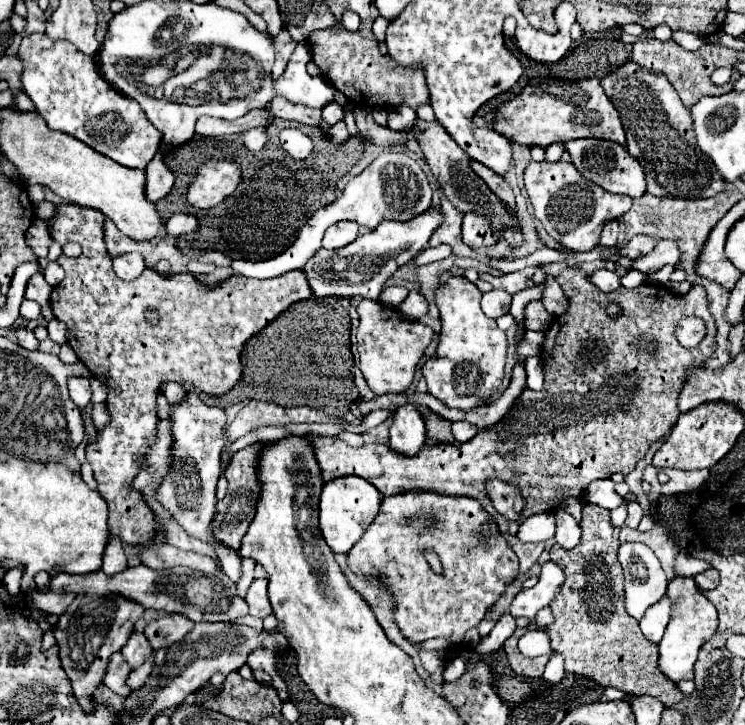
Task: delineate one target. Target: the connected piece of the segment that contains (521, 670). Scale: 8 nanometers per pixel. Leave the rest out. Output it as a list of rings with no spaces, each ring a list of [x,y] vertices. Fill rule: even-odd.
[[[524,627],[524,629],[516,629],[514,635],[510,639],[506,639],[504,643],[504,649],[508,653],[508,661],[510,661],[510,667],[518,673],[518,675],[526,675],[526,677],[540,677],[542,671],[544,671],[544,655],[542,657],[524,657],[518,649],[518,639],[528,631],[528,629],[534,629],[534,627]]]

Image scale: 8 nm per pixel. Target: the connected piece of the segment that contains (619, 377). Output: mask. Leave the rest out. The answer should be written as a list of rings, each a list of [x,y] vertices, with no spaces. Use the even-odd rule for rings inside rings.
[[[566,269],[556,277],[556,281],[570,299],[570,307],[564,315],[552,321],[546,333],[540,353],[544,365],[542,391],[524,389],[508,417],[494,429],[478,433],[474,439],[460,445],[426,445],[418,457],[398,457],[398,453],[386,445],[350,447],[336,437],[310,437],[310,441],[314,441],[318,463],[322,463],[324,481],[358,475],[370,481],[384,497],[414,489],[476,497],[482,493],[486,479],[504,479],[520,489],[522,497],[526,497],[526,505],[518,521],[498,521],[498,525],[502,533],[518,533],[518,527],[530,515],[554,511],[566,497],[582,497],[584,489],[592,481],[608,479],[612,473],[628,475],[646,455],[648,447],[666,435],[680,417],[678,395],[686,385],[688,369],[704,365],[704,361],[714,353],[716,321],[708,311],[708,293],[702,285],[692,285],[686,295],[676,295],[662,285],[640,285],[636,289],[618,287],[612,293],[604,293],[594,287],[580,269]],[[610,303],[618,303],[622,307],[618,317],[610,317],[606,313]],[[684,317],[700,317],[706,323],[706,337],[694,349],[686,349],[676,341],[676,327]]]

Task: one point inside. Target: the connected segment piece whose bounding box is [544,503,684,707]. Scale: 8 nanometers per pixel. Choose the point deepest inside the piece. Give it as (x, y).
(592, 629)

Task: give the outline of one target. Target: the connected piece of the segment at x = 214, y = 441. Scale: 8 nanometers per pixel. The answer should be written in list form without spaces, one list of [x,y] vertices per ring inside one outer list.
[[[188,389],[188,403],[182,407],[170,409],[174,421],[174,465],[172,473],[164,479],[158,489],[158,501],[174,515],[174,519],[184,527],[184,531],[216,551],[220,569],[232,579],[240,577],[240,555],[236,549],[230,549],[226,543],[218,541],[212,535],[212,521],[216,513],[216,483],[220,477],[220,449],[224,445],[224,423],[226,415],[218,407],[208,407],[202,399]]]

